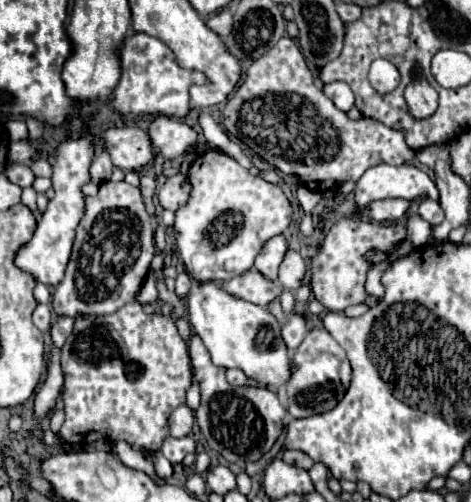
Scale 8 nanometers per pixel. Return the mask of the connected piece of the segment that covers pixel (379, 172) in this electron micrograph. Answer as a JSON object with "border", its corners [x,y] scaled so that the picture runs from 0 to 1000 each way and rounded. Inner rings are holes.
{"border":[[[803,327],[781,335],[756,363],[752,386],[760,410],[777,410],[811,394],[875,398],[883,390],[913,390],[917,398],[930,398],[926,367],[904,343],[875,327]]]}

